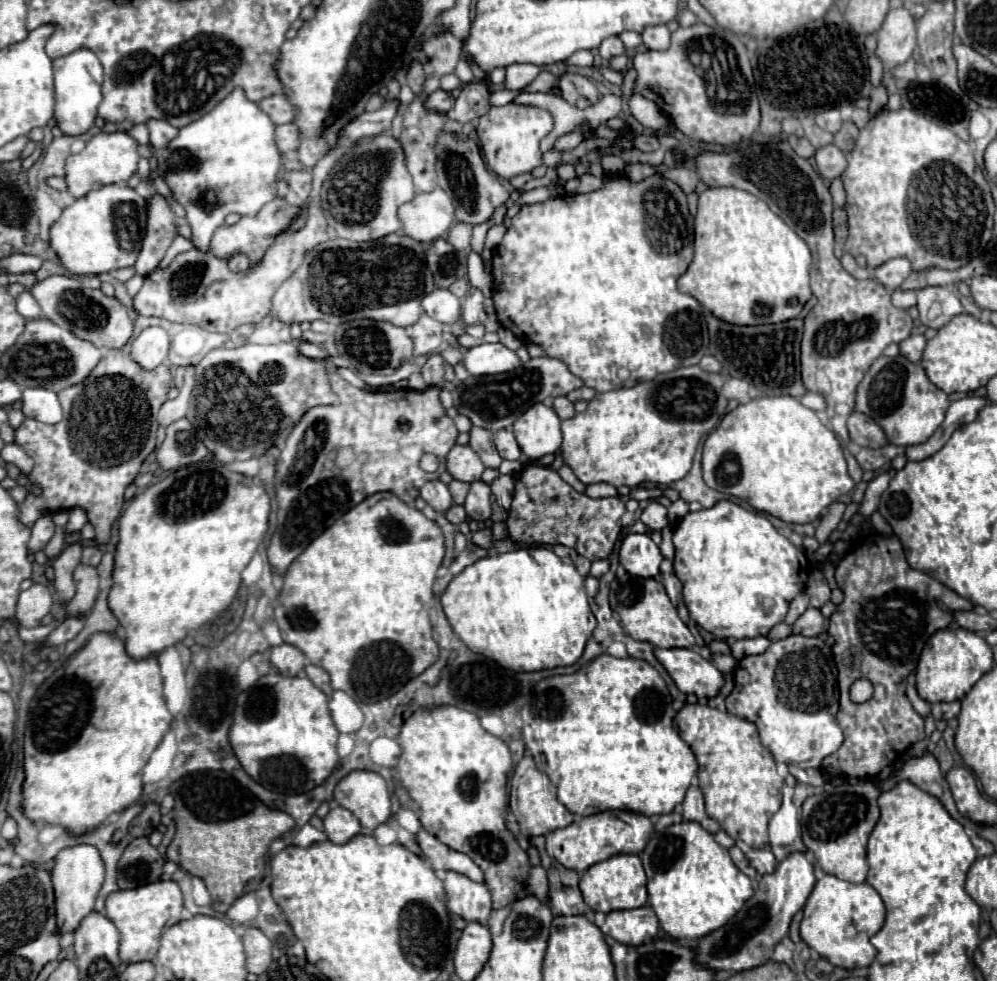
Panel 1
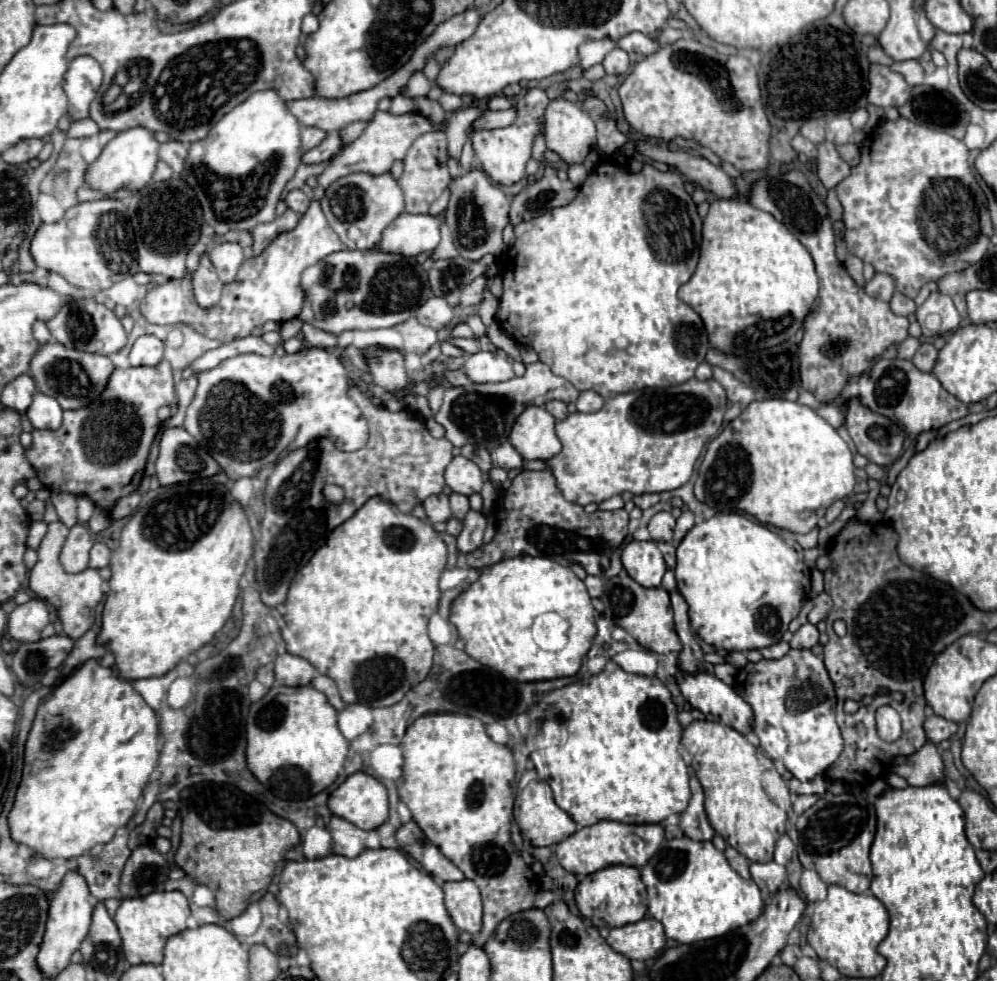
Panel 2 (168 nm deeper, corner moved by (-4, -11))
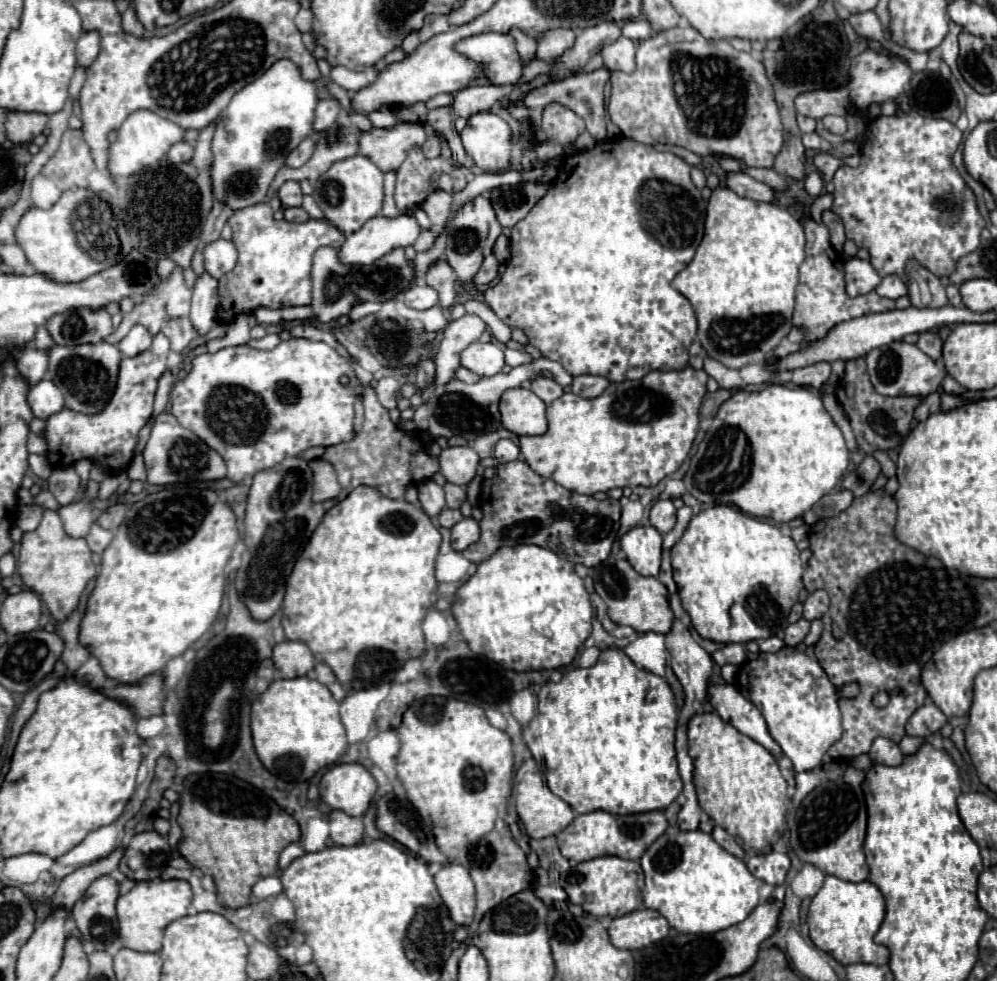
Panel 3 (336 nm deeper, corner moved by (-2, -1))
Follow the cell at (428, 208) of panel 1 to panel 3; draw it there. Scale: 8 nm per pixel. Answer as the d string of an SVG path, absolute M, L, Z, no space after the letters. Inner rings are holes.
M401 215L401 217L395 217L395 219L373 217L357 233L347 235L345 243L337 249L337 257L345 265L371 265L373 261L381 259L391 249L413 245L415 239L419 237L419 233L421 233L421 227L417 225L417 221L415 221L413 215Z

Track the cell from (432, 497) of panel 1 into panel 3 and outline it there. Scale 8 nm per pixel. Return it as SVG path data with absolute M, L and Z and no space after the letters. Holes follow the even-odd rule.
M429 479L429 481L421 481L417 489L419 489L419 503L429 517L435 517L441 513L441 509L445 509L443 487L439 487Z

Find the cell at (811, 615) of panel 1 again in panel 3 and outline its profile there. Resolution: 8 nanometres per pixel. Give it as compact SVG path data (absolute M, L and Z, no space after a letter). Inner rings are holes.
M799 619L797 623L791 623L785 629L785 645L789 645L789 647L799 645L807 633L809 633L809 621L807 619Z

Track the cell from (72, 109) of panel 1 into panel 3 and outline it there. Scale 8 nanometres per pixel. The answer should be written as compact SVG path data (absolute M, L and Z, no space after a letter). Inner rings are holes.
M85 31L81 39L77 41L77 63L83 67L89 67L97 53L99 53L99 33L97 31Z

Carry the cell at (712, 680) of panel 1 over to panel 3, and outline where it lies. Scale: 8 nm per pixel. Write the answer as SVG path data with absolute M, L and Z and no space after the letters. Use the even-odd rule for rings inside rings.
M713 685L709 687L709 693L711 705L723 721L763 745L773 757L781 755L781 747L773 741L773 737L769 737L769 729L765 725L765 719L761 717L761 711L751 701L747 701L733 685Z

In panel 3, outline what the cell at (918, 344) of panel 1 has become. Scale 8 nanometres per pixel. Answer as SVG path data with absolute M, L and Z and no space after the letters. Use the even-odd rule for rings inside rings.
M925 331L919 335L919 341L917 341L917 347L929 355L933 361L939 361L941 359L941 347L943 347L943 341L941 337L935 333L935 331Z

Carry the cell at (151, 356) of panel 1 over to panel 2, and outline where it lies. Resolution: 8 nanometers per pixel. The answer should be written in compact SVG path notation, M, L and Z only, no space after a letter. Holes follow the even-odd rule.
M143 335L135 341L129 353L129 361L133 367L143 367L143 365L155 367L161 363L163 351L165 351L165 345L161 339L157 339L155 335Z

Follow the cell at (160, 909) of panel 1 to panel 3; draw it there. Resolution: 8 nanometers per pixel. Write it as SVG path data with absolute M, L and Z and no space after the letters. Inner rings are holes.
M153 879L139 881L129 893L117 899L117 919L119 919L119 937L123 947L129 947L139 953L159 953L163 947L163 931L165 927L187 915L191 905L191 885L181 879Z

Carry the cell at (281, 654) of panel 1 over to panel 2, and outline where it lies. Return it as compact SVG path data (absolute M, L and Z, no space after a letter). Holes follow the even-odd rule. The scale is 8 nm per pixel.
M283 653L283 655L277 655L275 659L275 679L279 685L287 685L287 687L309 685L315 675L317 675L315 667L303 657Z

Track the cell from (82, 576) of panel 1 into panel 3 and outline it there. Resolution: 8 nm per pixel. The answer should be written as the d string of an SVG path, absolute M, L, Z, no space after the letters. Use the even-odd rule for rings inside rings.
M45 511L39 527L31 533L23 533L17 569L23 583L41 595L49 613L59 623L65 621L65 617L79 605L85 585L97 575L91 561L91 549L87 547L85 539L69 537L55 511Z

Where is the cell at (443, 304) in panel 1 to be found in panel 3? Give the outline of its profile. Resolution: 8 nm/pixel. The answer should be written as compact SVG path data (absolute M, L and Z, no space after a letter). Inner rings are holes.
M413 285L403 293L403 301L413 309L429 309L439 303L439 297L437 291L427 285Z

